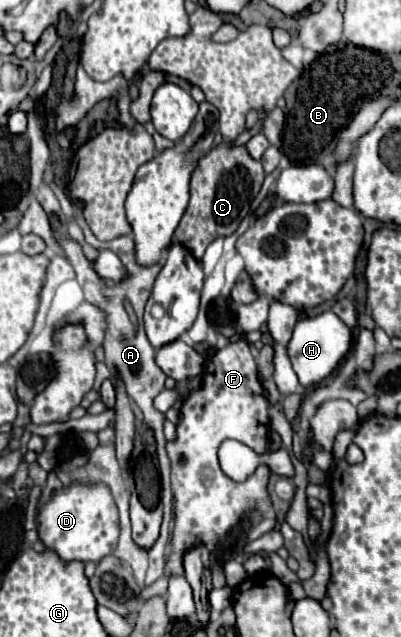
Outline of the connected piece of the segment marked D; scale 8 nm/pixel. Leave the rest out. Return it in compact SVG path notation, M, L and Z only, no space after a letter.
M73 484L57 492L35 516L37 534L45 548L55 550L63 560L93 560L99 562L103 556L111 554L119 536L119 516L111 490L105 484L83 486Z

